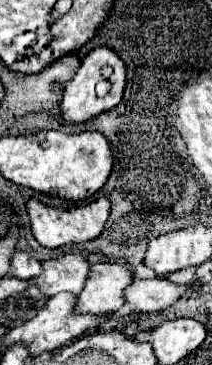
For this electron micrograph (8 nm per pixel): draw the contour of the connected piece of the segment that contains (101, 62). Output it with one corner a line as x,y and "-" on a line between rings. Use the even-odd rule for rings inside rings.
105,46
95,48
83,58
75,76
67,84
55,84
55,90
61,90
59,108
61,108
61,116
63,116
65,124
83,124
83,122
115,108
121,102
121,96
123,96
123,90
125,90
125,64
119,56
115,56
115,52
111,48
105,48
-
101,80
107,80
111,84
109,92
103,98
99,98
97,92
95,92
95,86

